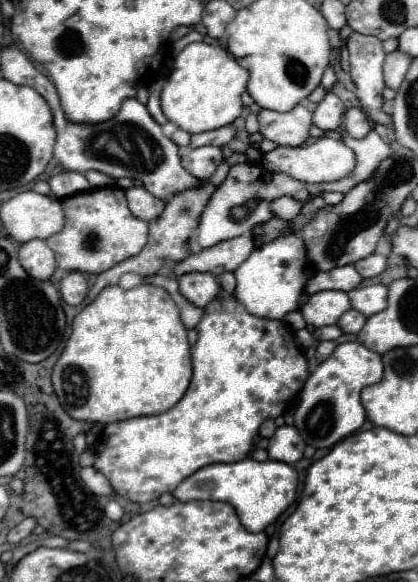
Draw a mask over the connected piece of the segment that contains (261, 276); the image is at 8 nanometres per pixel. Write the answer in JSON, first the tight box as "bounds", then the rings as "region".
{"bounds":[235,234,311,320],"region":[[[297,234],[281,236],[261,248],[255,248],[251,256],[235,270],[237,278],[237,300],[261,318],[281,320],[285,314],[297,310],[299,296],[309,280],[311,264],[305,260],[305,244]]]}

